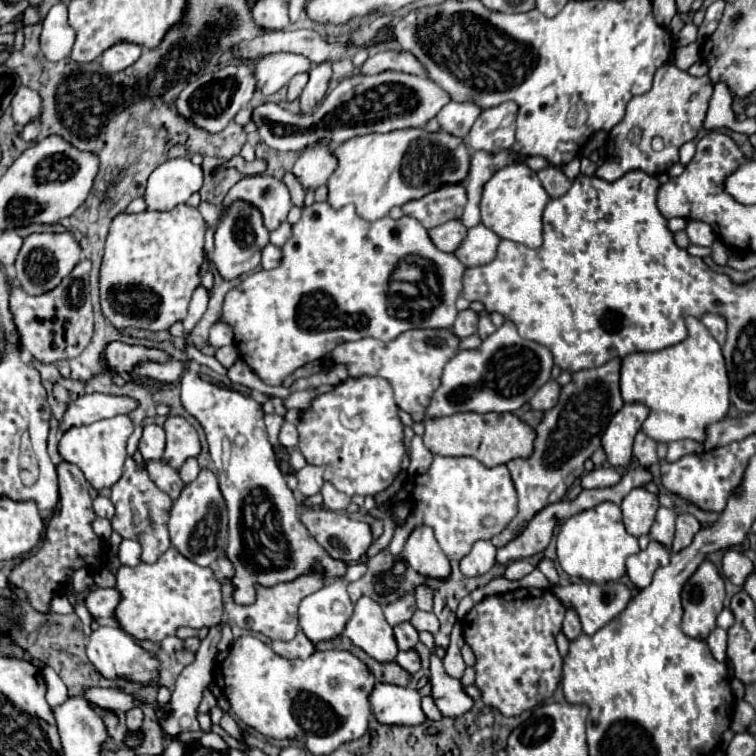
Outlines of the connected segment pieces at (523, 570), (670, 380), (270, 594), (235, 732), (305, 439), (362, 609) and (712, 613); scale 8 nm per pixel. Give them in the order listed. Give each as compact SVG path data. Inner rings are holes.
M519 559L519 561L513 561L513 563L509 563L503 575L505 575L507 579L523 579L523 577L525 577L525 575L529 575L533 569L535 569L535 567L533 567L529 561L525 561L525 559Z
M687 317L687 339L661 351L631 353L621 359L621 397L625 403L645 403L649 407L649 419L643 423L643 433L659 443L671 443L679 439L703 441L705 427L717 423L729 409L729 379L719 343L711 337L707 327L697 317Z
M223 553L219 559L219 565L215 569L215 577L221 583L221 591L223 591L223 611L227 615L229 621L233 621L239 629L243 631L255 631L255 633L263 633L265 637L269 637L271 641L281 639L281 641L291 641L295 637L295 633L299 631L299 623L297 623L297 607L301 603L303 597L315 593L317 589L321 589L325 585L325 571L319 563L315 563L311 573L299 575L293 581L285 581L285 583L277 583L275 587L263 587L263 585L255 585L255 601L251 605L239 605L233 601L233 579L235 569L233 563L227 559L227 555Z
M223 713L223 717L221 717L221 723L219 723L231 737L235 737L235 739L239 739L241 741L241 731L239 731L239 727L237 727L237 723L233 721L233 717L229 715L229 713Z
M359 377L359 379L347 379L339 387L335 387L331 393L319 395L313 405L305 411L301 411L301 423L299 429L299 449L303 451L307 463L313 465L325 465L325 481L331 481L335 489L351 495L377 495L383 489L387 489L397 473L401 471L401 459L405 455L405 443L403 443L403 425L397 415L397 403L393 397L391 385L381 377ZM353 409L353 417L361 419L361 425L357 429L349 429L341 421L341 411Z
M371 597L355 603L355 613L345 627L345 635L379 663L395 661L397 643L391 625L383 617L381 605Z
M705 559L705 561L699 565L699 569L693 573L693 577L685 583L681 597L683 597L683 609L685 609L683 621L681 621L681 631L683 631L685 635L693 637L693 639L705 641L707 635L715 629L715 619L717 619L717 615L721 613L721 609L723 609L723 599L725 599L723 579L721 579L717 567L715 567L709 559Z

